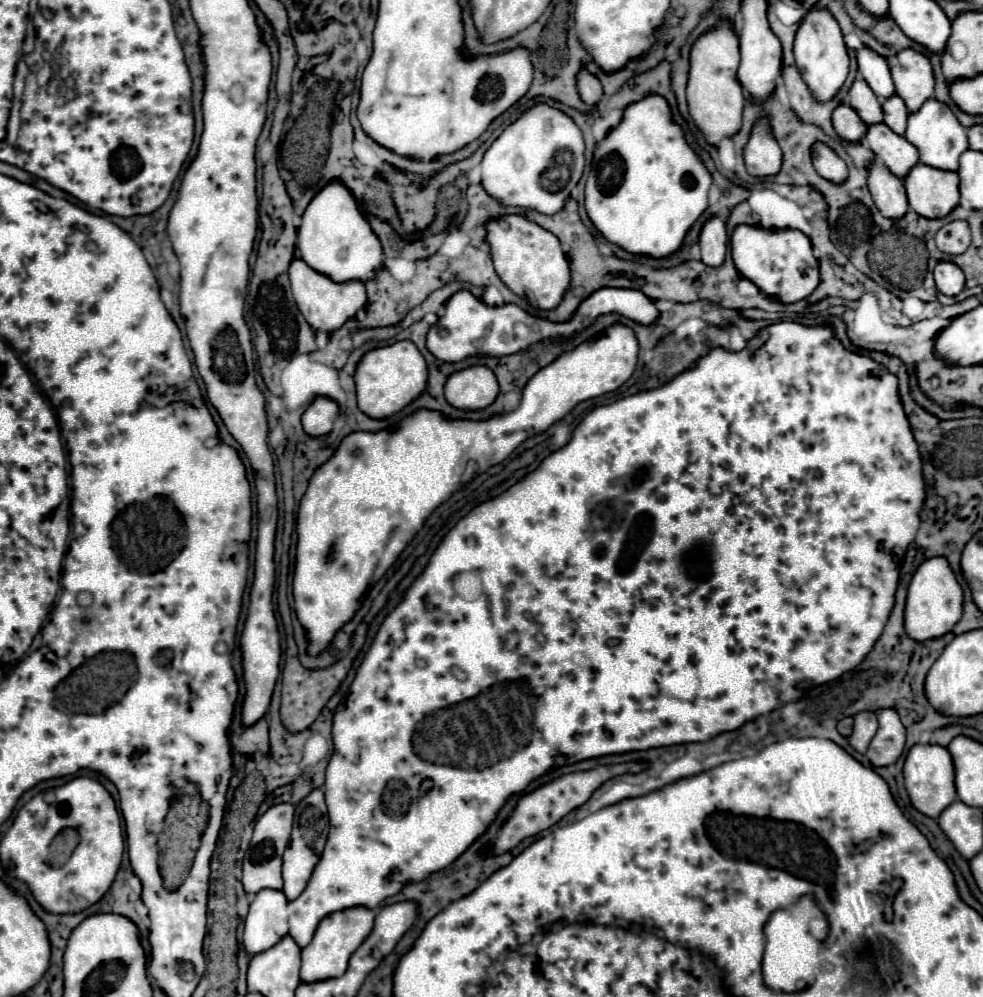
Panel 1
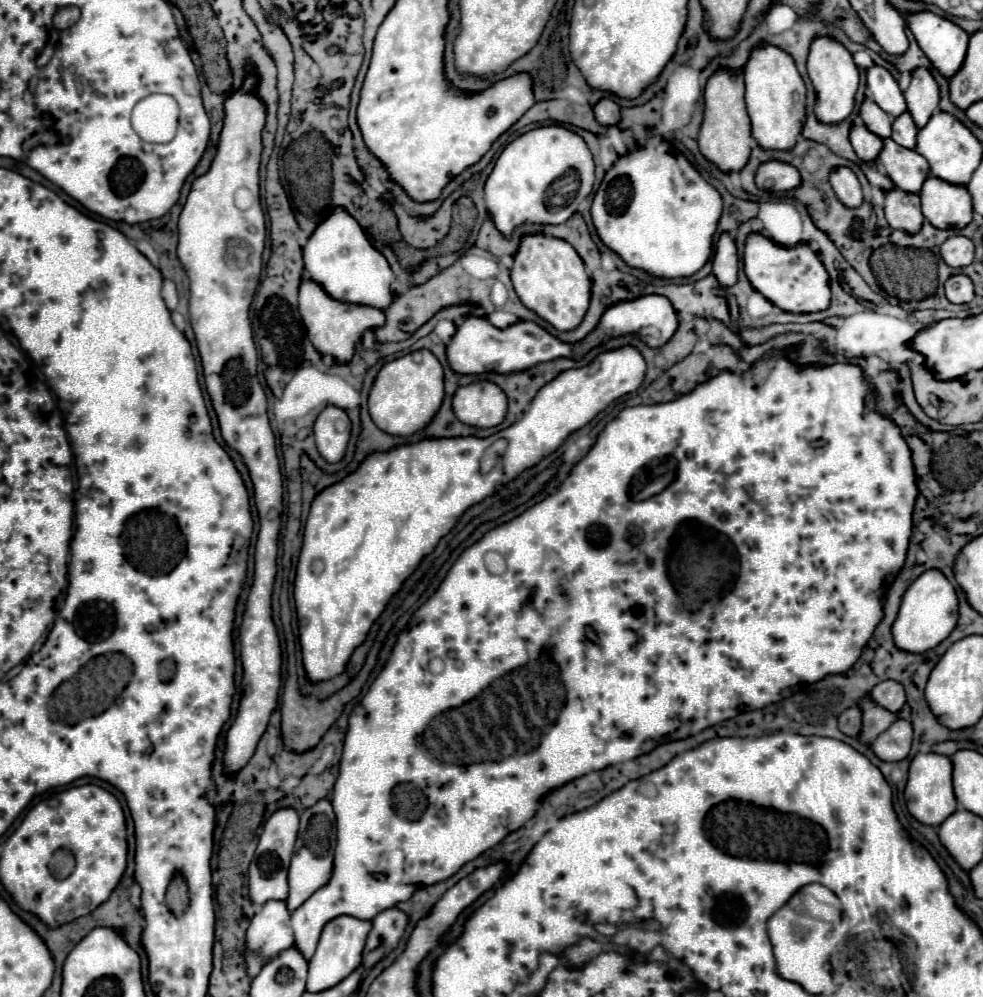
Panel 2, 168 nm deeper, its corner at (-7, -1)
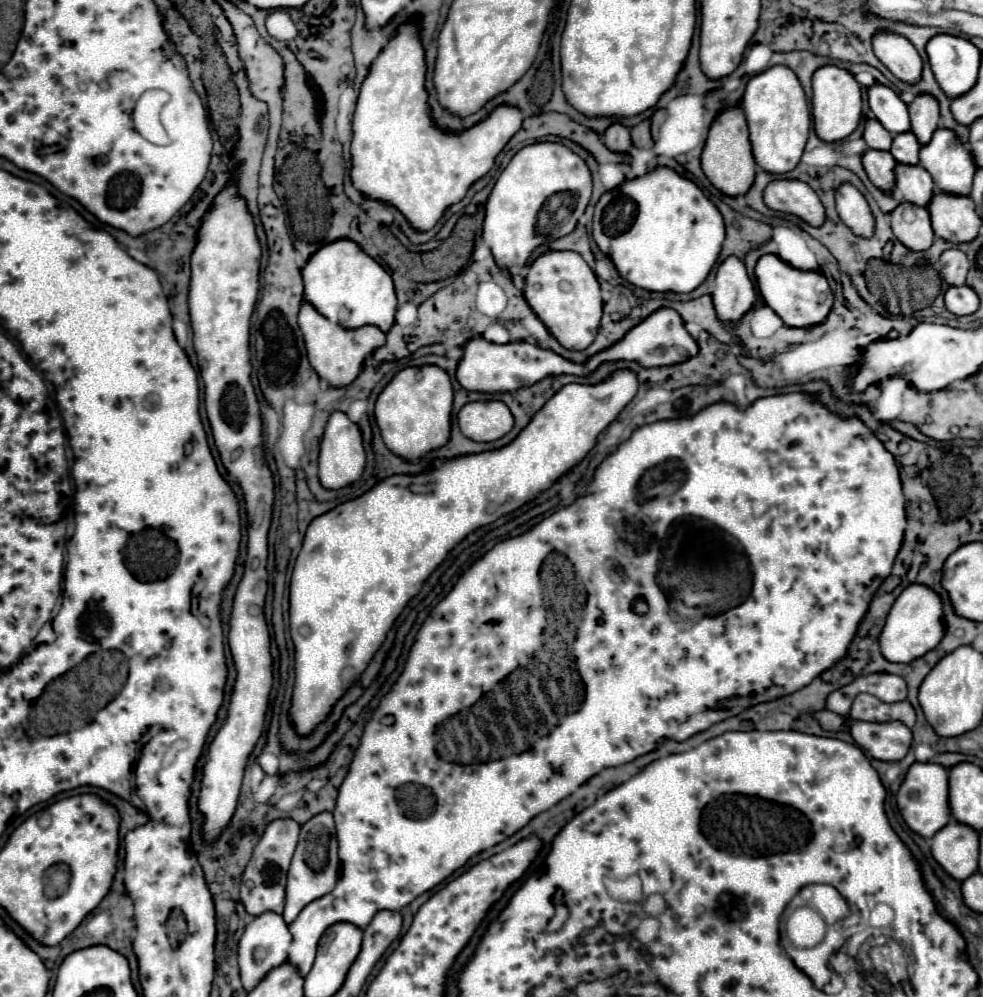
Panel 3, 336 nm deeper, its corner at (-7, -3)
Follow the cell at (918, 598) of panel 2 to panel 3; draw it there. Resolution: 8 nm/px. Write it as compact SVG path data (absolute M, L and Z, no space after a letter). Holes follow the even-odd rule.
M910 584L894 602L892 610L888 612L886 624L880 634L880 652L888 662L900 662L908 664L920 656L924 656L928 650L936 648L938 642L944 636L942 626L942 602L936 592L932 592L928 586L922 584Z

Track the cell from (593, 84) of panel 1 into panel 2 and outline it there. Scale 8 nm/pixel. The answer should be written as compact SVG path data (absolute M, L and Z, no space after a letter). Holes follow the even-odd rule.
M600 98L598 104L594 106L594 114L600 124L612 126L612 124L618 124L620 120L620 106L610 98Z

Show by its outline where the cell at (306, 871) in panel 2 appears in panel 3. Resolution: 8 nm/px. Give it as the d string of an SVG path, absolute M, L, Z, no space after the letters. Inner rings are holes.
M322 812L322 814L316 814L314 818L310 818L300 830L300 842L298 842L298 848L294 852L294 858L292 858L292 864L288 870L286 904L284 904L284 914L282 914L284 922L290 924L306 904L330 894L336 886L338 870L340 870L340 860L338 860L334 818L330 812Z

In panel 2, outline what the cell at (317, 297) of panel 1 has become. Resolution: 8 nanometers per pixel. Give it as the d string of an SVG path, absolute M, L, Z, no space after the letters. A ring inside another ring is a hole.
M310 276L302 278L300 284L300 314L302 322L306 326L310 342L316 346L320 354L330 354L336 362L348 362L354 354L354 344L360 340L364 330L378 328L384 324L384 312L372 306L362 304L348 304L342 300L334 300L318 282L314 282Z

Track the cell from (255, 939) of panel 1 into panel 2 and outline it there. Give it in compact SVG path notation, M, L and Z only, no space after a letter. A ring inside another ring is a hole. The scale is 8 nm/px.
M268 900L258 912L246 932L246 964L248 976L254 978L266 960L274 958L278 952L294 946L294 936L290 930L290 912L284 900Z

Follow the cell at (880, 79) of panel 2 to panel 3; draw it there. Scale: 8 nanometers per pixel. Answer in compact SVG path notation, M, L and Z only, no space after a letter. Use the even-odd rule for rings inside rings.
M874 84L868 88L868 102L870 110L874 112L876 120L892 134L910 132L910 118L906 104L898 98L898 94L882 84Z

